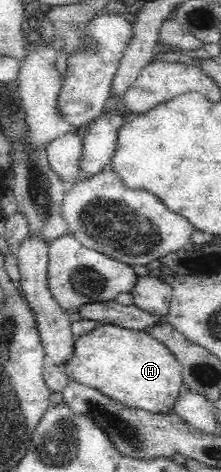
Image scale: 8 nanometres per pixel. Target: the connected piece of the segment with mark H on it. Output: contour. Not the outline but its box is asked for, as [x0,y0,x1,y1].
[63,325,183,414]

